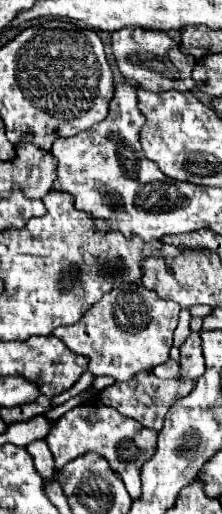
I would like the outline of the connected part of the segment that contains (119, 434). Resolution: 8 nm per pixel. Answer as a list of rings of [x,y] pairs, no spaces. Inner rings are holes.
[[[88,402],[68,410],[60,420],[56,420],[50,434],[46,436],[46,442],[54,454],[56,468],[62,468],[66,462],[74,460],[80,454],[96,452],[108,460],[110,468],[122,478],[132,498],[140,496],[140,468],[146,460],[150,460],[150,456],[154,456],[158,444],[156,440],[156,430],[144,428],[140,422],[122,416],[118,410],[108,408],[100,402]]]

